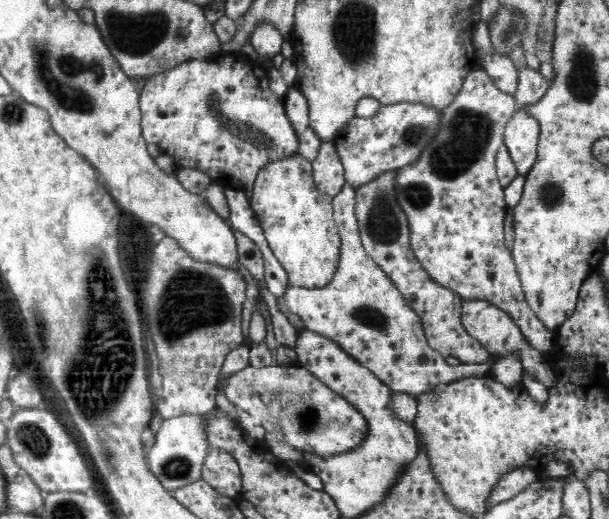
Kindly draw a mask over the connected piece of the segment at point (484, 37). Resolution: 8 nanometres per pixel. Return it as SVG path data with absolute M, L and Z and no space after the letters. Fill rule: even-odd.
M481 21L472 24L472 42L478 65L484 68L501 91L514 95L518 84L518 70L509 55L501 55L491 46L488 24Z

